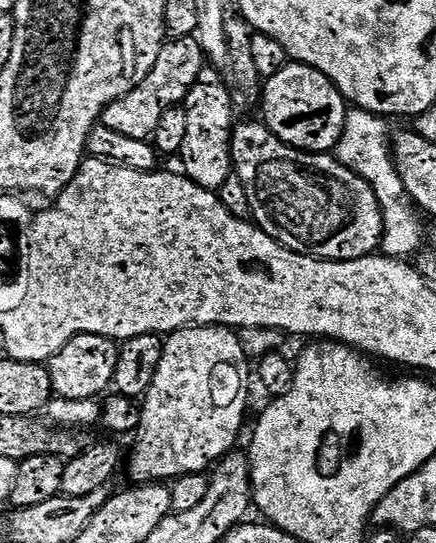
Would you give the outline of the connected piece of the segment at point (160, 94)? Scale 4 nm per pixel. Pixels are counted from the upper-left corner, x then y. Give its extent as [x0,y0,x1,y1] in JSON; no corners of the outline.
[100,36,203,141]

